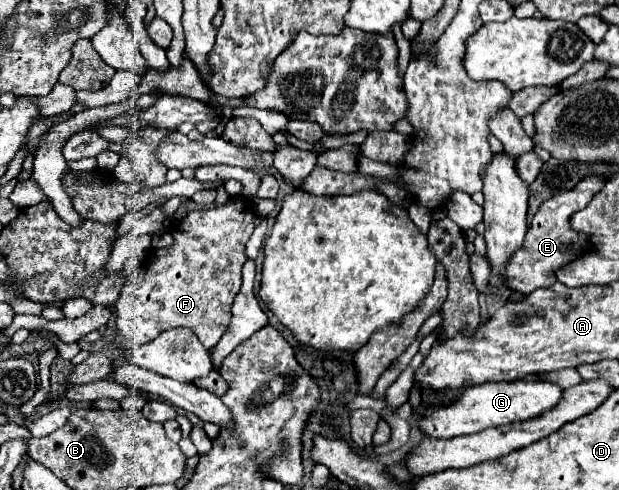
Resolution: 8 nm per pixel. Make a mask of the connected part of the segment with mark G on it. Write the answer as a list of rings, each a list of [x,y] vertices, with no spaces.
[[[513,380],[513,382],[485,382],[467,388],[459,400],[445,408],[433,408],[425,412],[421,428],[427,436],[435,438],[455,438],[463,434],[475,434],[489,426],[503,426],[513,422],[523,422],[537,418],[553,410],[561,400],[563,388],[547,380]]]

